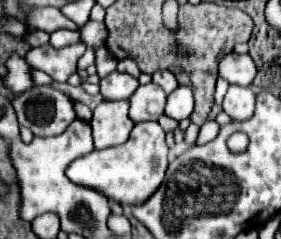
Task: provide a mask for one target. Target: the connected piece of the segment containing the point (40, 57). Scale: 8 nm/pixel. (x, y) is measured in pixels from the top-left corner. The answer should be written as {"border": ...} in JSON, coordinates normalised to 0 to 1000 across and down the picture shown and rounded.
{"border":[[[288,176],[231,201],[189,201],[181,184],[160,184],[139,201],[110,201],[89,226],[89,251],[110,285],[153,293],[196,343],[238,343],[238,326],[274,293],[274,251],[295,234],[302,201],[310,192]]]}

